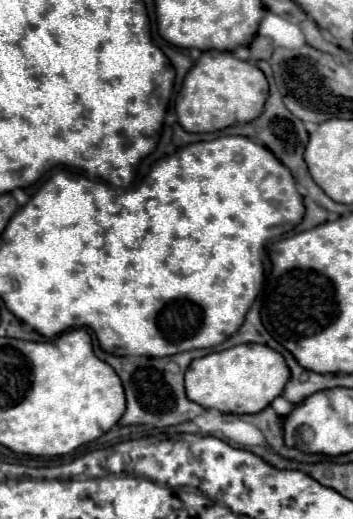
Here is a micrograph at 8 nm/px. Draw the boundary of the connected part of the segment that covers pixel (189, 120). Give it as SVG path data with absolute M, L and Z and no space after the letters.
M208 50L186 74L174 100L178 122L186 132L216 132L234 124L246 124L258 118L268 98L268 80L252 62L234 58L230 52Z

